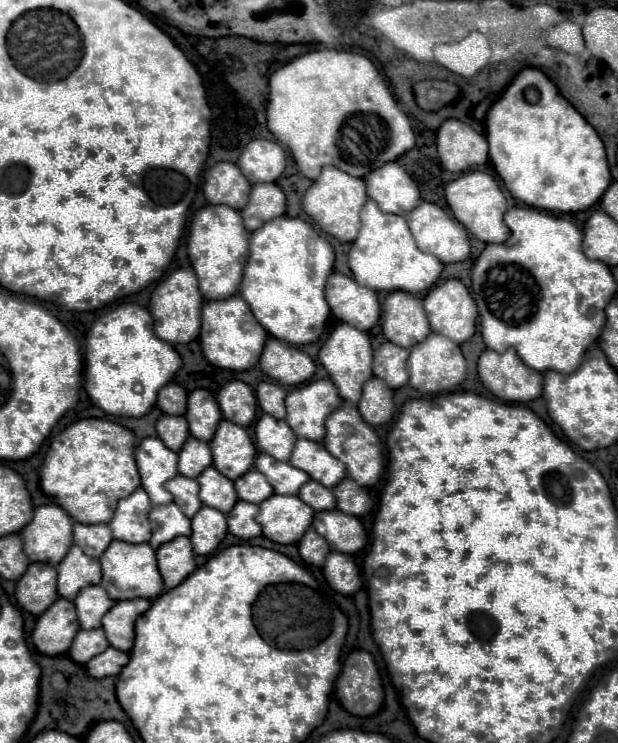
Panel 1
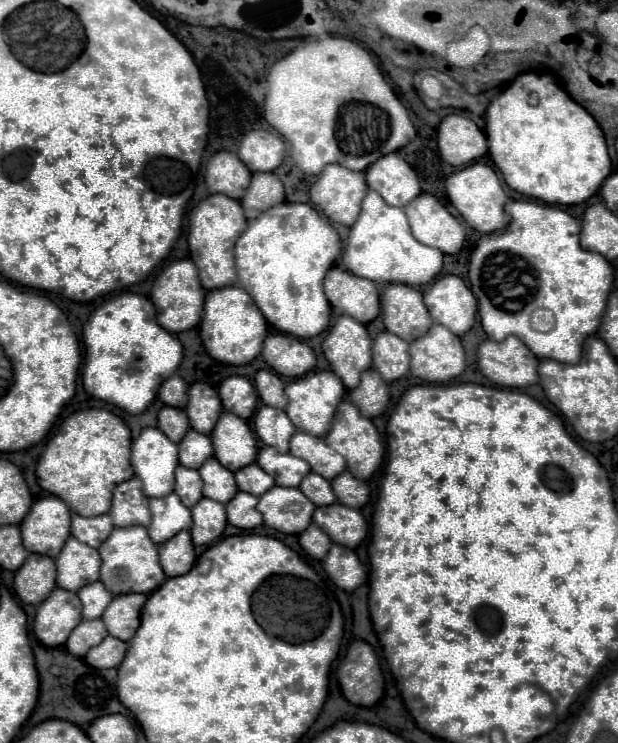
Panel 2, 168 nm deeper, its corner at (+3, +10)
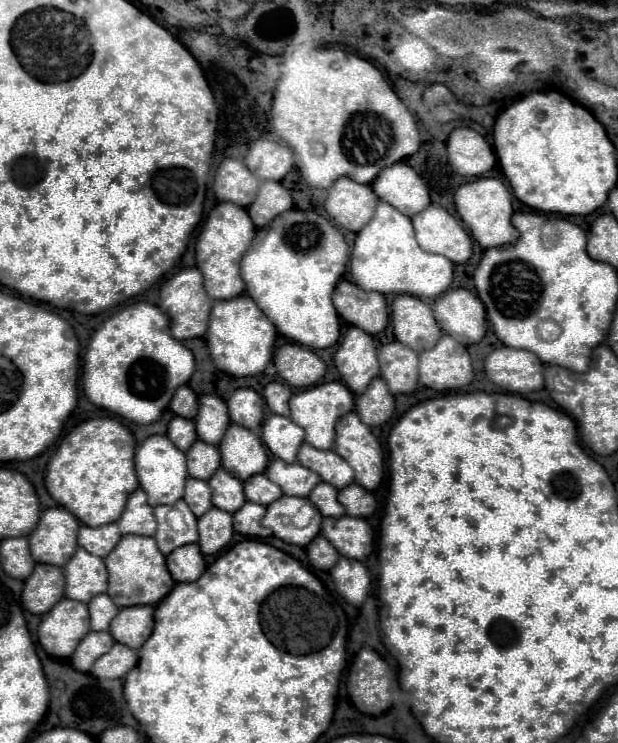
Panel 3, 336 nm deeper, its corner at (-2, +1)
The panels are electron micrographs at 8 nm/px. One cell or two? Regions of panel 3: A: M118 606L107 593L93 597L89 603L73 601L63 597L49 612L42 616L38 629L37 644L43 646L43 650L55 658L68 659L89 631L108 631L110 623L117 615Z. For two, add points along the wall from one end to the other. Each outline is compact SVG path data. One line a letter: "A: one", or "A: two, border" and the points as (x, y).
A: two, border (87, 603), (88, 617), (90, 630)

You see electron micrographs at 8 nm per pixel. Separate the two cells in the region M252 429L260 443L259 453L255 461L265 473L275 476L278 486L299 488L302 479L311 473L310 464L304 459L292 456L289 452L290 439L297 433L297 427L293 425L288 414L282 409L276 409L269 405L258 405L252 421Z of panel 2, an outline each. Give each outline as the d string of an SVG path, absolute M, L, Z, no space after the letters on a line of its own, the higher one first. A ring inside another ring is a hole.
M258 405L251 425L260 445L273 447L279 453L289 452L290 439L297 433L288 414L269 405Z
M260 445L255 461L265 473L275 476L278 486L299 488L302 479L311 473L310 464L292 456L290 452L279 453L277 449Z

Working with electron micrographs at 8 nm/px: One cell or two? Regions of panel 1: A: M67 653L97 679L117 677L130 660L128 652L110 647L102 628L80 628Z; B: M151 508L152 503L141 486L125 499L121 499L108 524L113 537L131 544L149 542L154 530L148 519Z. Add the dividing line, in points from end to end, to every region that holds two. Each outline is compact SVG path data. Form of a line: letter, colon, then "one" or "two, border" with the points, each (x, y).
A: two, border (109, 646), (95, 654), (83, 665)
B: one

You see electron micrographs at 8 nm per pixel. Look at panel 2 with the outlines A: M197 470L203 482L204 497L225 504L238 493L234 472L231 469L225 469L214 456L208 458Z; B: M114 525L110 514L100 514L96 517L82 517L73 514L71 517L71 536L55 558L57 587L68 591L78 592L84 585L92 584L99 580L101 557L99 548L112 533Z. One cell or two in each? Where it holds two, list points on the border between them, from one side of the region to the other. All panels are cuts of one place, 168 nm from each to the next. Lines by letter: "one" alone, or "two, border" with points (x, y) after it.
A: one
B: two, border (71, 536), (75, 536), (98, 550)

